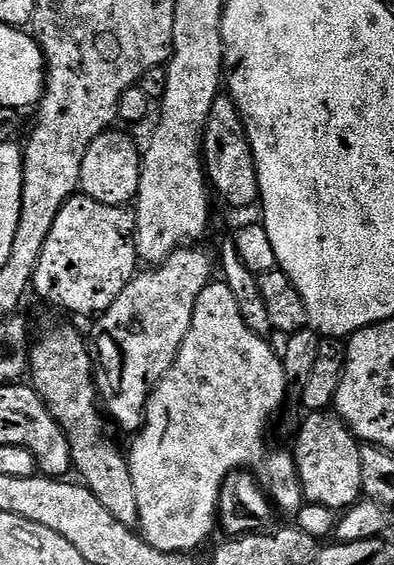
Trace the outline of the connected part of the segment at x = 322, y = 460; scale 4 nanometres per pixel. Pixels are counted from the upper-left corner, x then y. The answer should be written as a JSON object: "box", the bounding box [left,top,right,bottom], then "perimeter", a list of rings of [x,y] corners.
{"box":[294,411,362,510],"perimeter":[[[331,411],[308,412],[296,436],[294,455],[305,501],[318,508],[347,510],[362,496],[361,441]]]}

